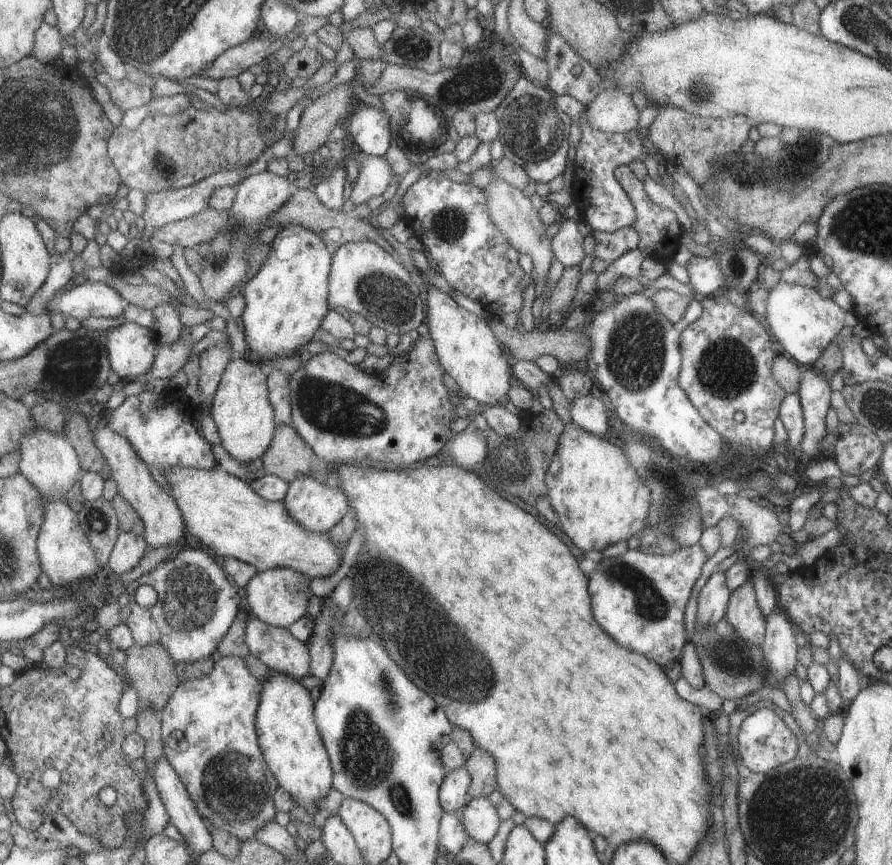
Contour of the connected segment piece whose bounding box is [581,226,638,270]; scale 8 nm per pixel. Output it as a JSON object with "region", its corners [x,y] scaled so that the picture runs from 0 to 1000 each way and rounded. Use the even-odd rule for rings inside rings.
{"region":[[[709,261],[693,264],[686,269],[663,266],[661,271],[666,280],[665,292],[652,298],[651,312],[660,310],[663,298],[673,298],[685,305],[696,294],[715,284],[715,271]]]}

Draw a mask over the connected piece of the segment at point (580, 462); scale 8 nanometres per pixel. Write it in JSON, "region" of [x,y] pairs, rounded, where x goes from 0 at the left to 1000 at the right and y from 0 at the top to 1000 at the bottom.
{"region":[[[642,487],[631,491],[629,502],[624,505],[623,519],[619,532],[610,548],[612,575],[626,597],[629,613],[638,620],[638,624],[654,638],[669,636],[673,638],[689,625],[701,625],[706,620],[716,620],[717,613],[725,609],[725,593],[729,584],[729,566],[719,551],[705,536],[702,525],[693,513],[684,513],[674,505],[655,498]]]}

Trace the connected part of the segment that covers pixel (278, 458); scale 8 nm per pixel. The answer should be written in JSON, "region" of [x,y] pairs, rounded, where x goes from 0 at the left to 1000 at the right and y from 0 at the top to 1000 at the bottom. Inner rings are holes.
{"region":[[[326,491],[307,495],[304,511],[293,527],[297,549],[308,549],[324,560],[333,551],[349,551],[364,560],[369,555],[367,536],[335,506]]]}

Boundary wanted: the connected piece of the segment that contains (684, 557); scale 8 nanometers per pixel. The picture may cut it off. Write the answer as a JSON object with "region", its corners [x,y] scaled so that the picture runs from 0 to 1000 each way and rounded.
{"region":[[[785,629],[762,632],[752,640],[728,640],[716,635],[703,635],[696,643],[680,644],[668,651],[668,658],[658,666],[658,682],[663,689],[663,708],[667,719],[683,733],[694,747],[716,754],[723,761],[744,772],[750,765],[761,765],[768,745],[766,706],[777,674],[786,654],[793,647]]]}

